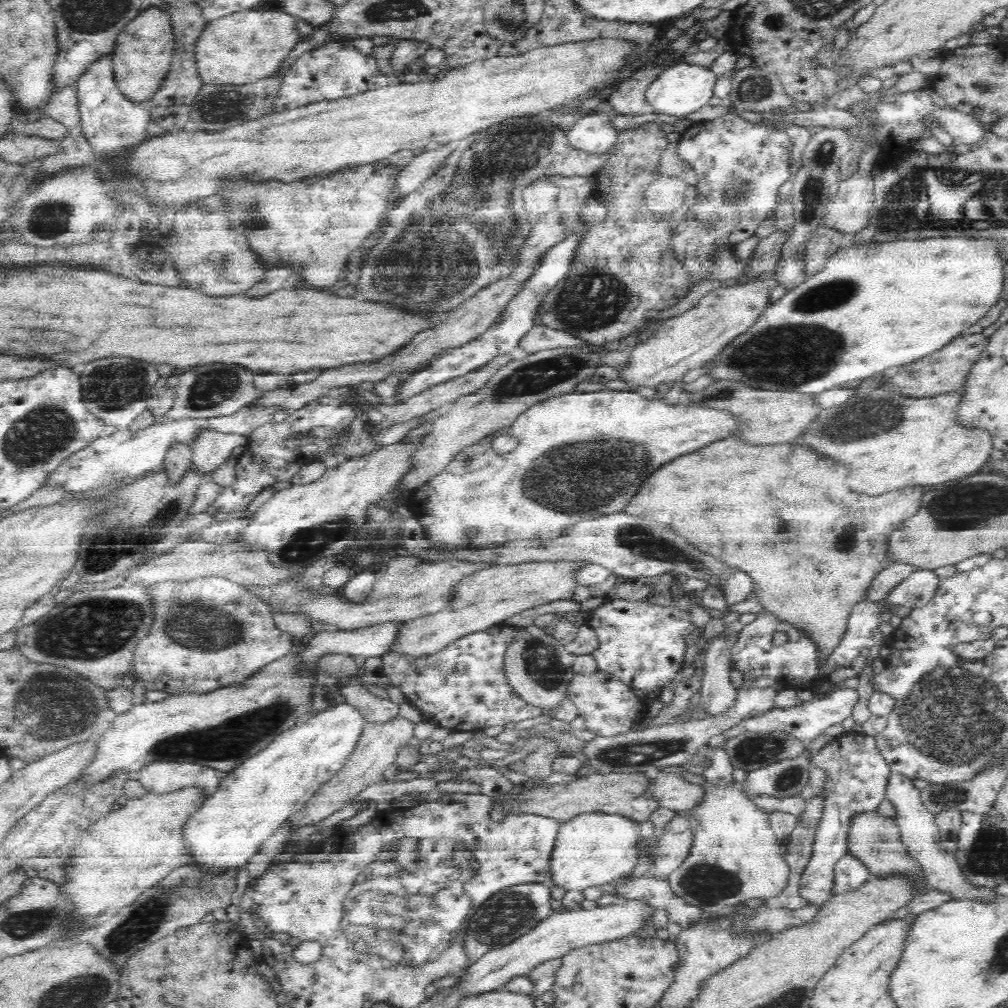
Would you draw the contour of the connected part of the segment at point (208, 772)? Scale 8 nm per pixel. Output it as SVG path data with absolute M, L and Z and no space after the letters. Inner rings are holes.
M156 761L146 762L136 778L148 793L162 794L180 788L196 785L205 786L210 795L219 785L218 776L213 769L191 763L190 761Z

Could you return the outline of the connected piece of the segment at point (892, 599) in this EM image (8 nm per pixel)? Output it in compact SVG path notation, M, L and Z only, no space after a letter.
M931 569L915 570L889 589L884 598L894 606L907 607L909 610L920 608L934 596L939 579Z

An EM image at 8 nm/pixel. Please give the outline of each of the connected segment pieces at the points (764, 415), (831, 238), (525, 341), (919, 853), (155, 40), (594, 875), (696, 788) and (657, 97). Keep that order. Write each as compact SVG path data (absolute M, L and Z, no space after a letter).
M712 383L704 390L684 395L687 400L700 400L712 408L728 408L739 416L747 417L747 427L735 432L746 436L752 444L792 443L811 427L824 410L816 400L816 394L798 391L769 391L746 387L742 383Z
M819 226L818 230L808 239L804 249L804 272L807 277L815 276L824 266L826 259L842 246L843 235L826 226Z
M537 322L530 326L530 330L520 338L519 347L527 353L534 354L538 350L546 348L558 348L558 346L574 346L581 342L581 339L570 336L562 331L552 330Z
M890 770L888 780L886 780L885 796L888 802L892 802L894 810L896 810L895 819L897 820L901 839L908 852L918 861L923 871L923 876L926 876L927 885L938 890L949 890L953 892L953 898L958 899L962 896L993 896L992 890L978 889L972 887L964 881L956 861L954 861L954 853L949 853L942 847L938 838L938 827L936 827L934 812L928 810L924 806L921 797L921 790L914 785L914 779L906 776L901 772Z
M149 5L124 26L122 32L117 36L117 43L114 52L110 55L110 59L112 59L111 63L116 84L126 96L130 96L132 100L140 100L144 103L147 99L151 99L154 93L160 89L161 82L166 78L172 64L175 50L175 39L172 34L171 16L163 6Z
M603 812L581 814L561 822L548 860L547 883L566 891L581 891L632 872L638 864L634 844L639 831L639 824L625 816Z
M664 771L655 776L654 795L662 807L687 812L696 808L707 796L706 783L692 784L681 776L669 776Z
M684 60L678 61L660 70L660 74L648 84L645 97L656 113L686 117L690 112L696 112L702 106L708 106L713 96L716 79L717 75L711 68L688 64Z

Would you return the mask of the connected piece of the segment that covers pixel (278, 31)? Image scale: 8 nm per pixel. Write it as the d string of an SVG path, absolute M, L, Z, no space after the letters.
M250 8L208 21L196 42L199 77L208 84L248 84L271 79L279 74L302 38L296 29L296 17L280 8Z

